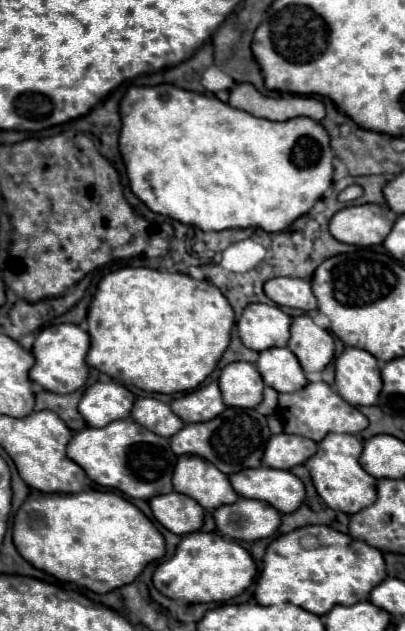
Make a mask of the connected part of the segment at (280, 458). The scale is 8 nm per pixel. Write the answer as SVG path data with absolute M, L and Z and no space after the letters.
M279 433L267 441L263 451L263 463L273 469L291 469L295 465L303 465L311 455L315 455L317 443L301 437Z

